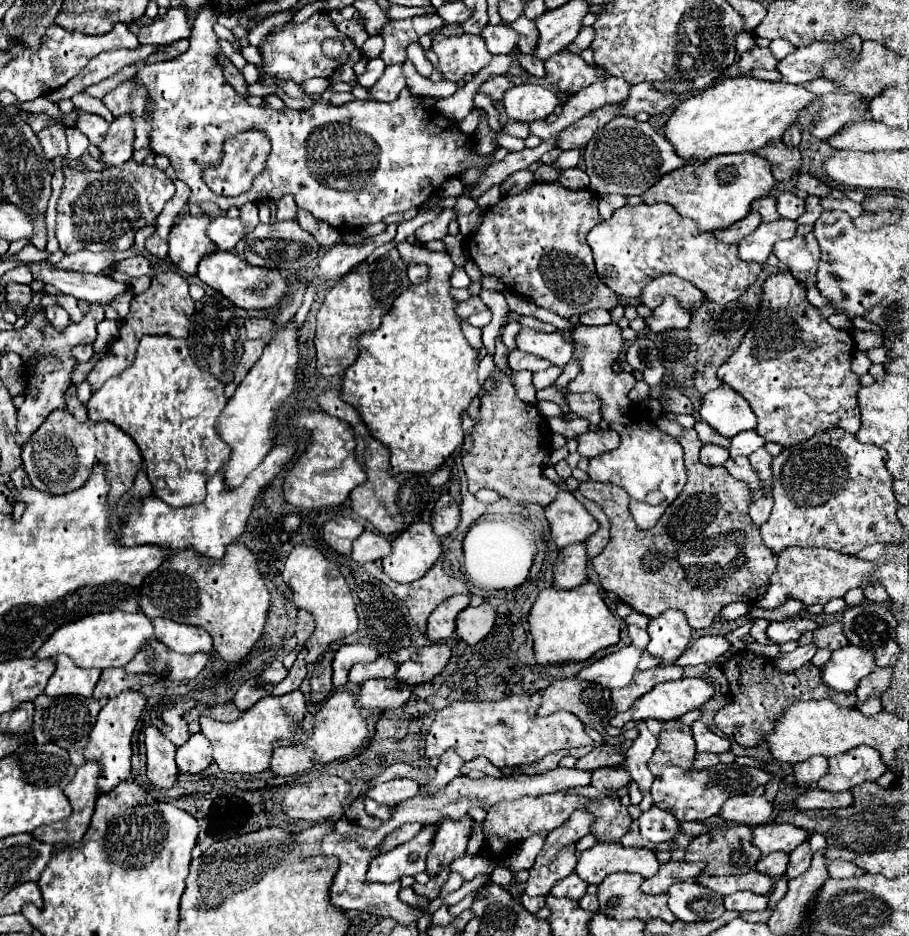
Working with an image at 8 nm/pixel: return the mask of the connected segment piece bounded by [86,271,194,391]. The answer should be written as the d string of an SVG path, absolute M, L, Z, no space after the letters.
M166 271L166 273L158 273L156 277L152 277L152 285L144 293L136 295L130 301L130 313L122 319L120 335L112 343L112 349L106 351L104 359L100 359L96 363L96 367L90 371L86 381L90 381L92 391L102 387L110 377L122 373L132 363L140 337L144 337L144 335L186 337L188 335L188 327L190 327L192 311L194 311L194 301L192 301L192 297L188 293L188 281L186 281L184 275L174 273L174 271Z

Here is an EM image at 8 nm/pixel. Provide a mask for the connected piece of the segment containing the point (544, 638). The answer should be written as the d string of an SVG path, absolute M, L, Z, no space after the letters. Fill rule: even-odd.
M592 581L576 589L564 591L558 587L542 589L530 609L530 633L534 637L536 661L542 665L564 661L586 661L596 651L616 645L620 641L620 623L600 597L598 585Z

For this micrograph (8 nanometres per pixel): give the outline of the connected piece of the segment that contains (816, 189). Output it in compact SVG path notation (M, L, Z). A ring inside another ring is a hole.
M808 173L798 175L798 183L796 183L796 187L802 189L802 191L806 191L808 195L818 195L818 197L828 197L828 195L830 195L830 187L824 185L822 181L814 179L814 177L808 175Z

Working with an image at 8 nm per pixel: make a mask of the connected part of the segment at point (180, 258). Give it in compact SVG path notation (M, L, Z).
M184 215L172 229L168 237L170 259L172 263L186 275L194 275L200 259L206 253L216 251L216 243L212 243L206 235L210 217Z

